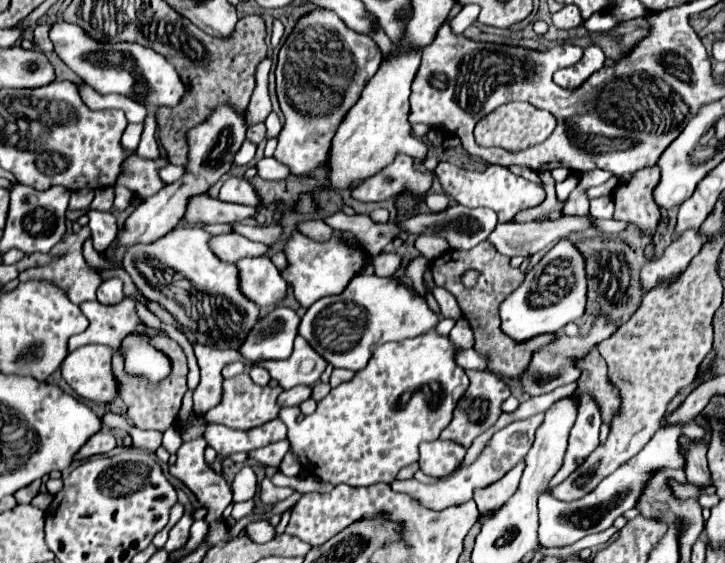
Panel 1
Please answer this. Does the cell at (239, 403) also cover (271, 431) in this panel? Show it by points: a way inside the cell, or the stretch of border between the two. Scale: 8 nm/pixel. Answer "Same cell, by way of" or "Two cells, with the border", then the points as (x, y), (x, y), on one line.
Two cells, with the border (207, 423), (223, 424), (234, 430), (252, 429), (254, 426), (264, 425), (266, 422), (271, 422), (274, 418), (278, 417)

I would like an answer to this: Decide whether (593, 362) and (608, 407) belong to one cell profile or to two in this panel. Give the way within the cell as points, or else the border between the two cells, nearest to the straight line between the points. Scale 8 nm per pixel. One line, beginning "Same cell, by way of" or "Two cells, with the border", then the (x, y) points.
Same cell, by way of (601, 385)

